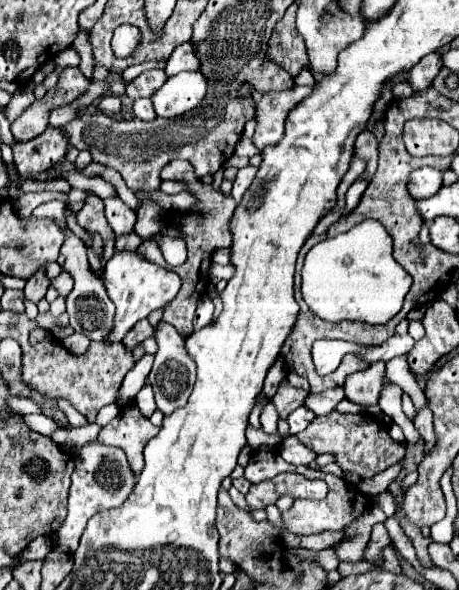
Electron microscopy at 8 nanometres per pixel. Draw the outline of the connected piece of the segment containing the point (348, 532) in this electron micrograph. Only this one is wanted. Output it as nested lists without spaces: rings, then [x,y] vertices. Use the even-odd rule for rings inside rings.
[[[372,507],[366,513],[362,513],[362,517],[354,519],[350,525],[346,525],[346,529],[342,529],[342,535],[344,535],[342,541],[332,547],[336,551],[336,557],[346,563],[362,561],[366,545],[370,541],[372,525],[378,521],[384,521],[384,519],[386,519],[384,511],[378,507]]]

